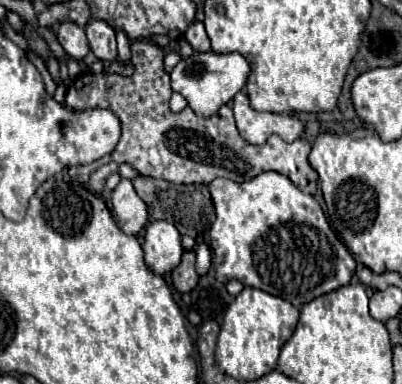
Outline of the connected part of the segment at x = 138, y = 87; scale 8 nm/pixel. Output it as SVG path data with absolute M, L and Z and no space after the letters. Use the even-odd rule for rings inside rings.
M132 41L132 65L134 65L134 73L130 77L108 75L108 73L100 73L100 75L84 73L84 75L76 77L74 83L68 87L66 101L64 101L66 107L70 107L74 111L84 111L86 107L91 105L92 108L110 109L118 115L120 125L122 125L122 137L118 141L118 147L110 155L110 159L116 161L118 165L128 163L140 175L146 175L146 177L166 179L172 183L200 183L200 185L208 185L216 177L226 177L226 179L242 183L242 181L248 181L264 171L282 173L300 189L304 189L310 181L318 179L316 171L308 163L310 143L306 139L296 139L292 143L286 143L278 135L272 135L266 141L266 145L262 145L262 147L250 145L238 135L238 129L234 125L232 107L228 107L228 105L222 105L218 109L218 113L214 113L212 117L198 117L192 109L172 113L168 107L170 95L172 95L170 75L164 73L164 51L158 45L148 43L148 41Z

